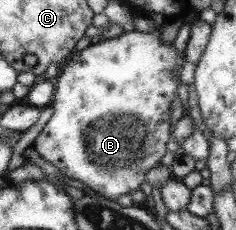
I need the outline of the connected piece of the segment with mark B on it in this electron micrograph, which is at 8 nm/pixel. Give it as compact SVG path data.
M134 29L73 51L53 86L52 115L31 144L59 174L85 184L104 199L115 201L121 194L146 188L145 174L160 164L165 143L170 140L171 100L177 96L180 83L179 75L173 75L173 70L183 64L184 56L177 54L172 43L163 46L159 36L160 31L156 29L153 32Z

